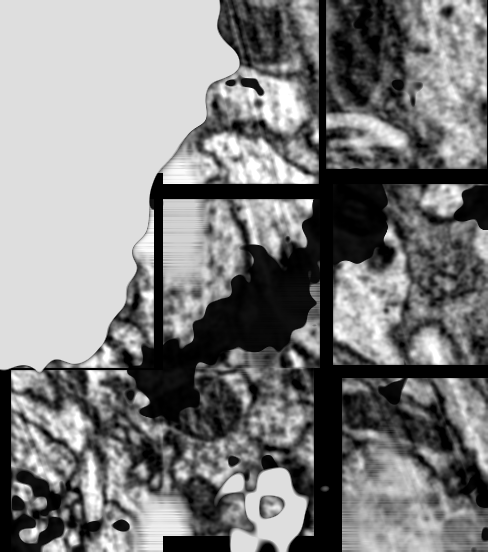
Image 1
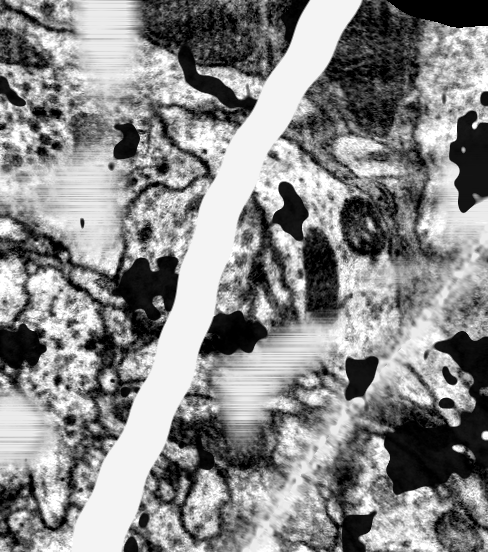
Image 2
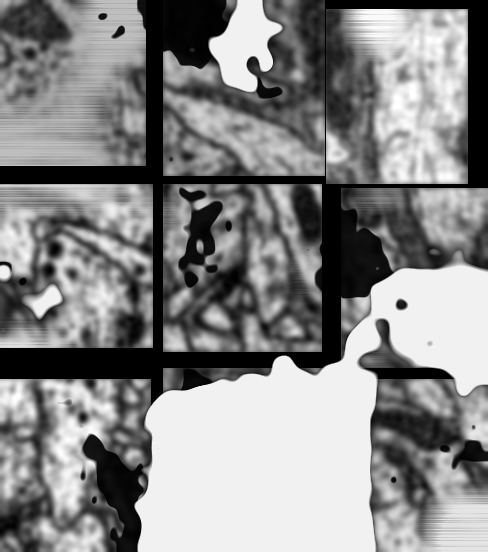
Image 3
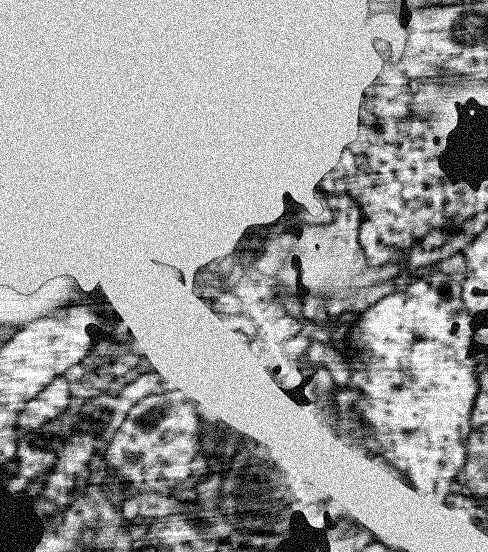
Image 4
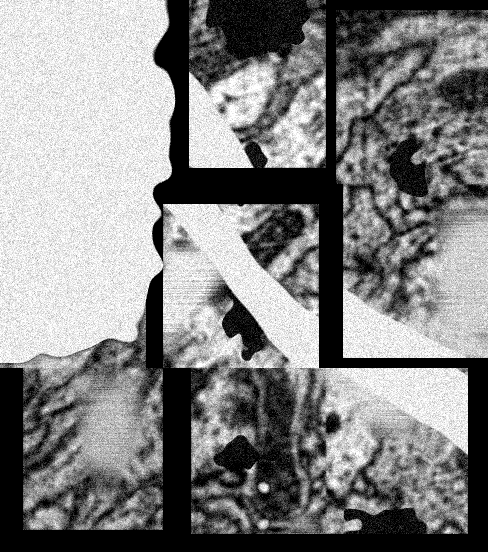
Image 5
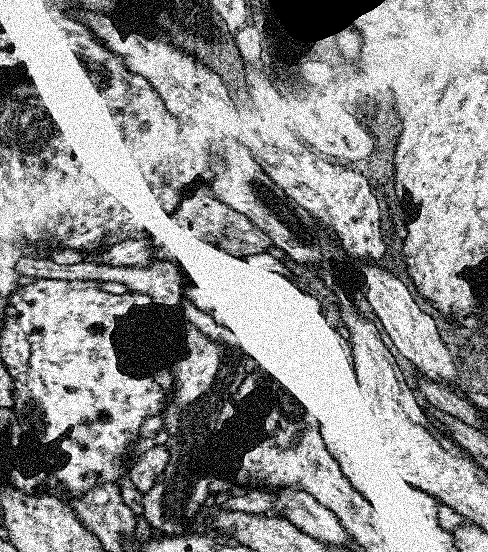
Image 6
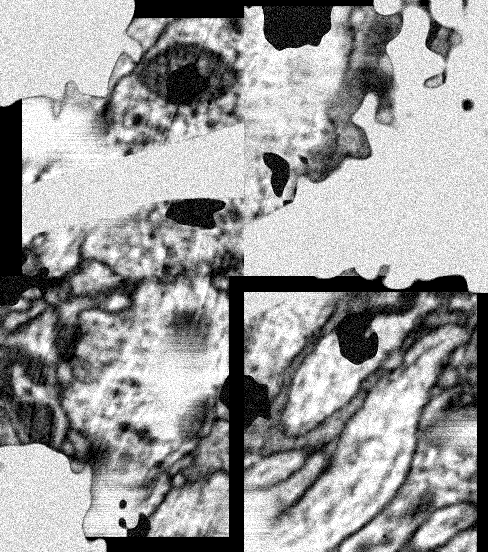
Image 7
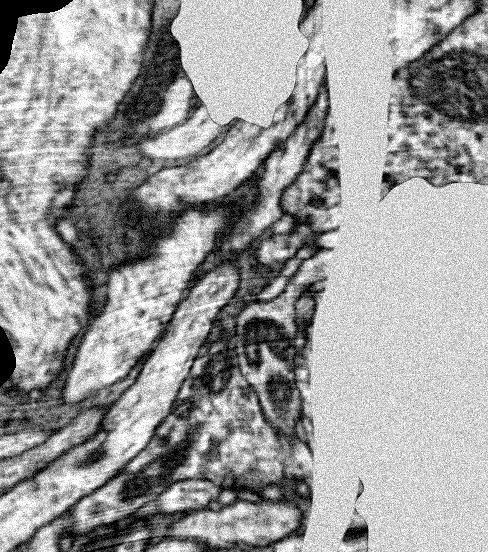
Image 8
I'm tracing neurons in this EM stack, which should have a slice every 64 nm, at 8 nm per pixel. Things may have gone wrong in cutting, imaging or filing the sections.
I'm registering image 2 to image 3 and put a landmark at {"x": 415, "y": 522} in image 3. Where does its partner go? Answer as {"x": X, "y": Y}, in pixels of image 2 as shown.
{"x": 435, "y": 524}

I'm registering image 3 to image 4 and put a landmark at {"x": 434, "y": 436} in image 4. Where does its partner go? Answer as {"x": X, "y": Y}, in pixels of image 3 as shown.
{"x": 67, "y": 438}

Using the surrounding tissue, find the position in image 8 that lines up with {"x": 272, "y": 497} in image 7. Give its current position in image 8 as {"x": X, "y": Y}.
{"x": 20, "y": 462}

